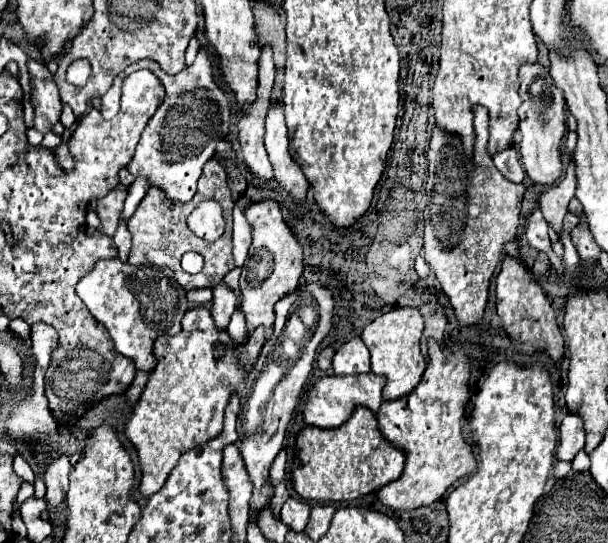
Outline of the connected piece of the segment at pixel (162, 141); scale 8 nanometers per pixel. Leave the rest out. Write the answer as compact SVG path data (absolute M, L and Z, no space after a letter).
M200 50L196 62L176 76L170 76L160 70L152 60L140 60L130 64L124 72L114 78L112 88L102 96L100 112L104 118L114 118L120 108L120 86L122 80L134 70L150 70L158 76L162 86L166 88L166 98L158 106L156 114L146 124L142 138L136 146L136 154L126 166L134 176L146 178L148 186L156 186L170 200L190 202L196 192L196 182L202 174L204 164L214 156L216 144L226 136L230 126L230 92L224 92L214 80L214 56L208 50Z

